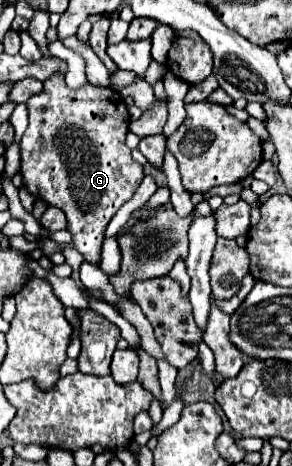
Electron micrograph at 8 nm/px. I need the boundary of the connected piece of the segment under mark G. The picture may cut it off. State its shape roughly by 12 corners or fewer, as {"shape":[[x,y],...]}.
{"shape":[[64,74],[26,102],[24,186],[98,266],[144,172],[119,93]]}

